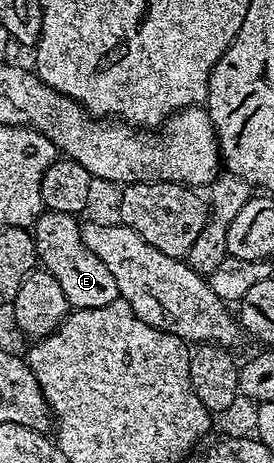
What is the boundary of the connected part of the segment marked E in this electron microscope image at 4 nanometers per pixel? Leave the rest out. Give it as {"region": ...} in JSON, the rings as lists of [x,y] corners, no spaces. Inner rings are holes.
{"region":[[[45,210],[33,223],[31,233],[40,265],[59,280],[59,288],[63,288],[63,296],[67,296],[70,307],[78,310],[103,308],[103,304],[118,301],[115,276],[111,276],[107,264],[103,264],[87,244],[83,244],[81,222],[74,215]]]}

